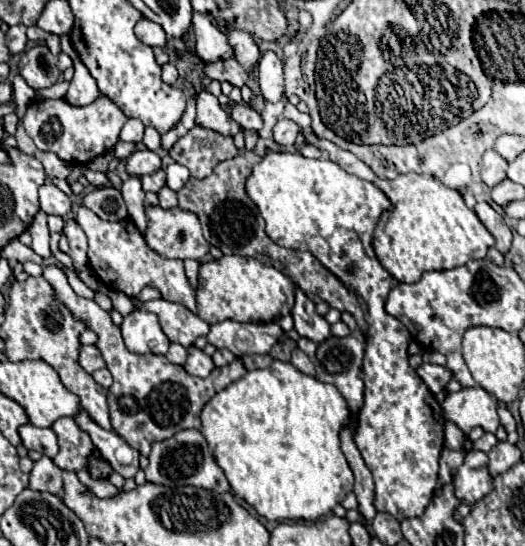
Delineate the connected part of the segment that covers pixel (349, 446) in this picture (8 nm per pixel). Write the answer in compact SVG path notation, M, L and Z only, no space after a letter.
M353 413L349 415L347 425L341 429L341 449L347 457L347 463L355 475L355 495L359 501L359 511L365 515L367 521L373 519L373 515L377 513L373 507L373 477L371 471L365 467L365 461L361 459L355 441L353 441Z

